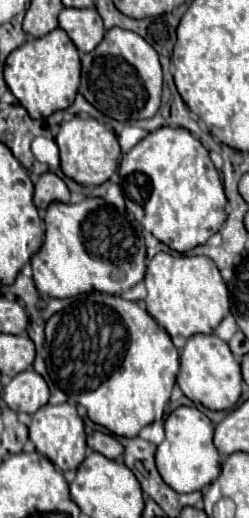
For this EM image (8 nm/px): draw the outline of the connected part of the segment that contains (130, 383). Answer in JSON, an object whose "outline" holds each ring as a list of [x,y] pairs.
{"outline":[[[97,291],[81,295],[67,309],[55,313],[47,321],[45,337],[51,363],[59,377],[59,387],[73,403],[87,409],[87,415],[93,423],[119,437],[137,437],[143,427],[151,425],[155,419],[159,419],[159,415],[163,415],[179,371],[179,351],[171,343],[171,337],[165,333],[165,329],[159,327],[159,323],[137,303],[125,301],[119,295]]]}

